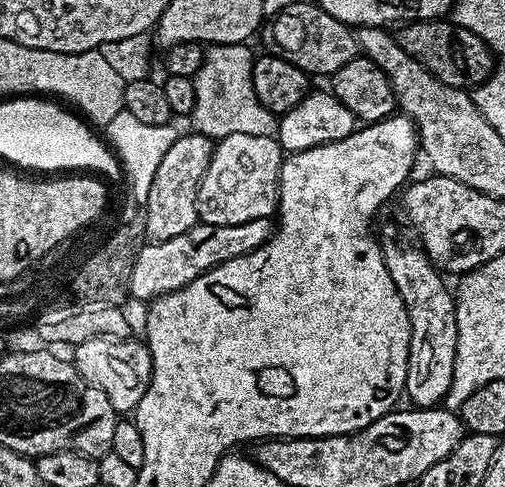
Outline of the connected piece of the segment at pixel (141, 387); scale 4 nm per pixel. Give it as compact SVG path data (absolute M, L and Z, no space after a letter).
M108 335L92 337L73 348L72 362L80 377L91 387L100 389L116 413L133 412L136 404L144 397L154 372L150 349L145 342L134 340L134 337L115 339Z

